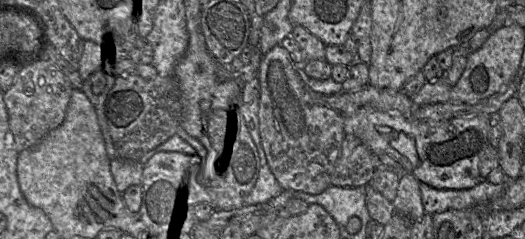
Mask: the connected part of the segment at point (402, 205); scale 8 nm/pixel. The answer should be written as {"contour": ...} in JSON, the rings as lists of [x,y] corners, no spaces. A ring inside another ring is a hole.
{"contour":[[[405,172],[400,177],[397,194],[392,201],[396,212],[412,221],[420,219],[425,214],[419,184],[420,181],[414,175]]]}

